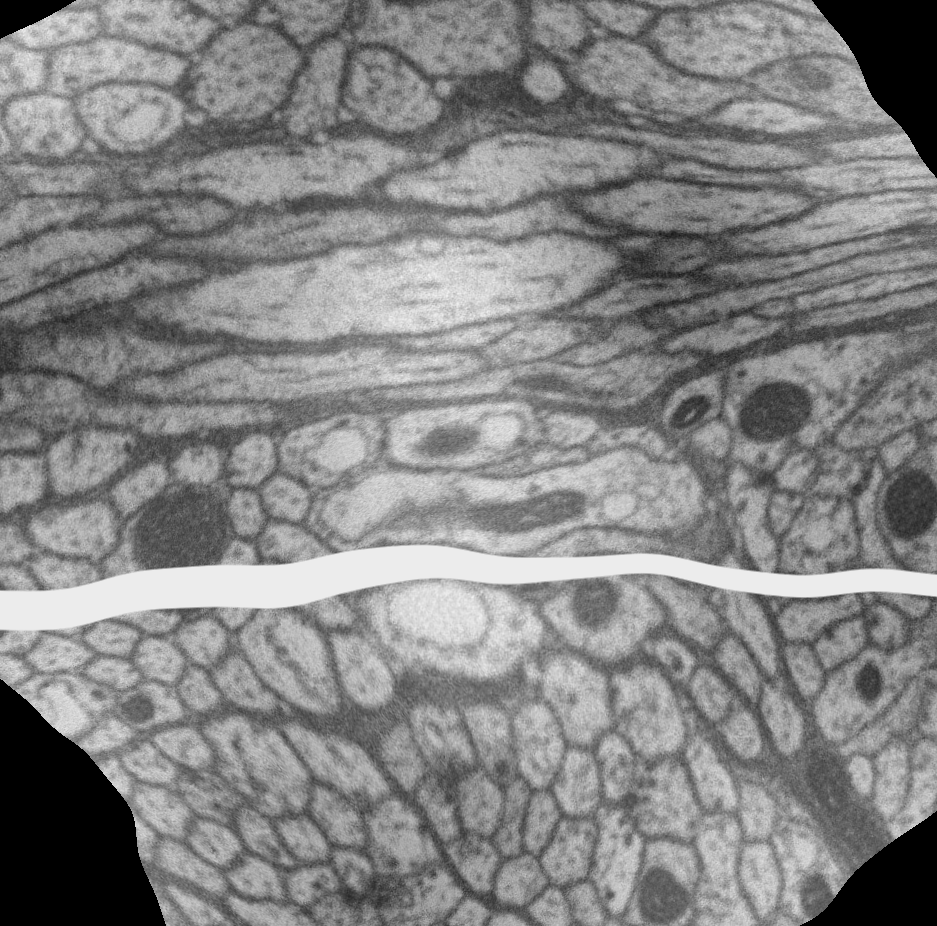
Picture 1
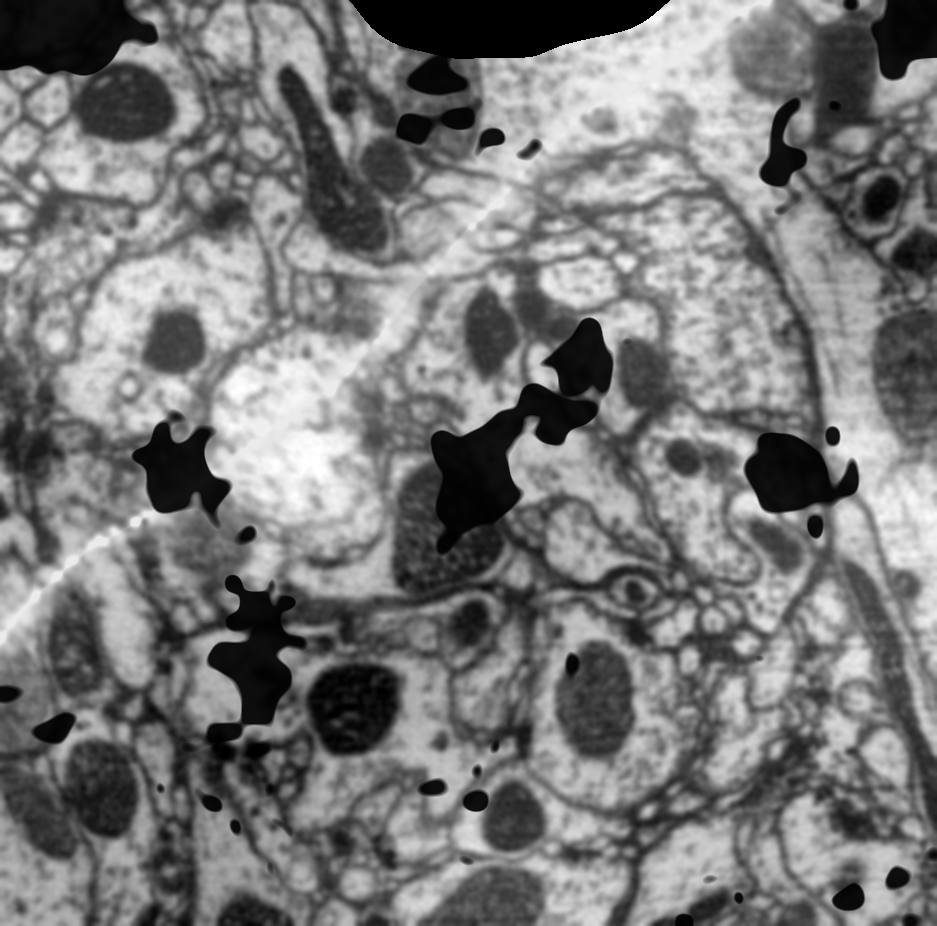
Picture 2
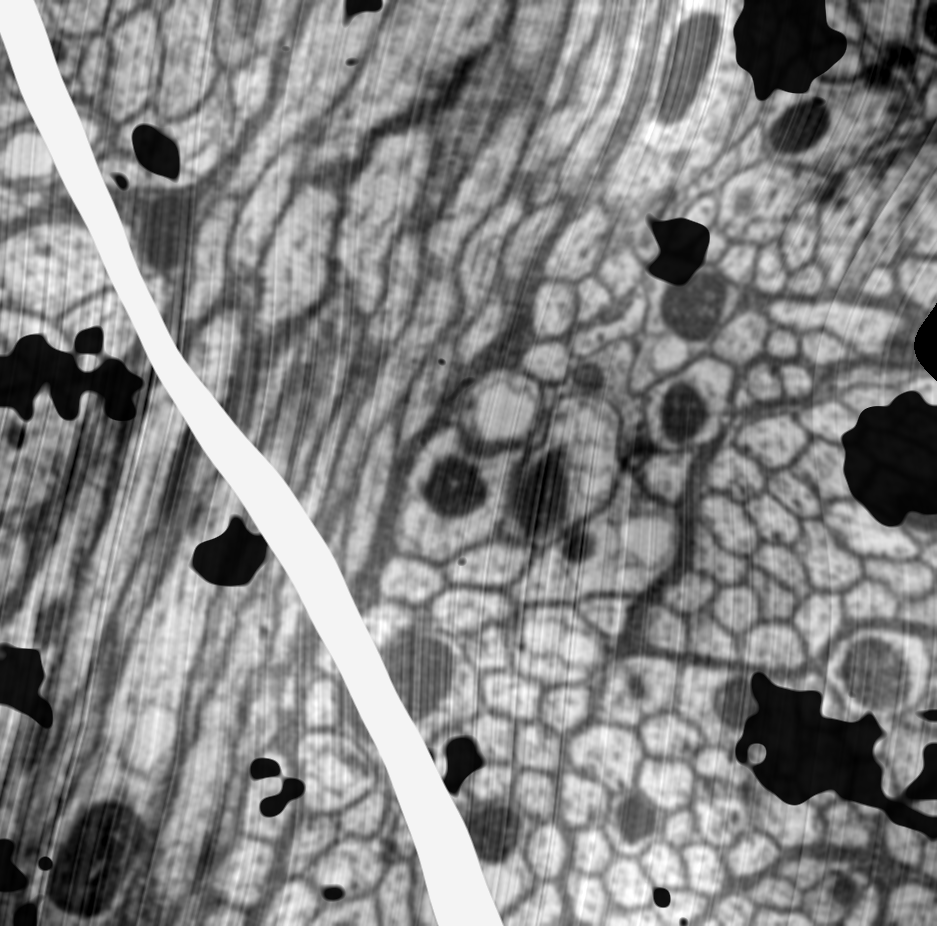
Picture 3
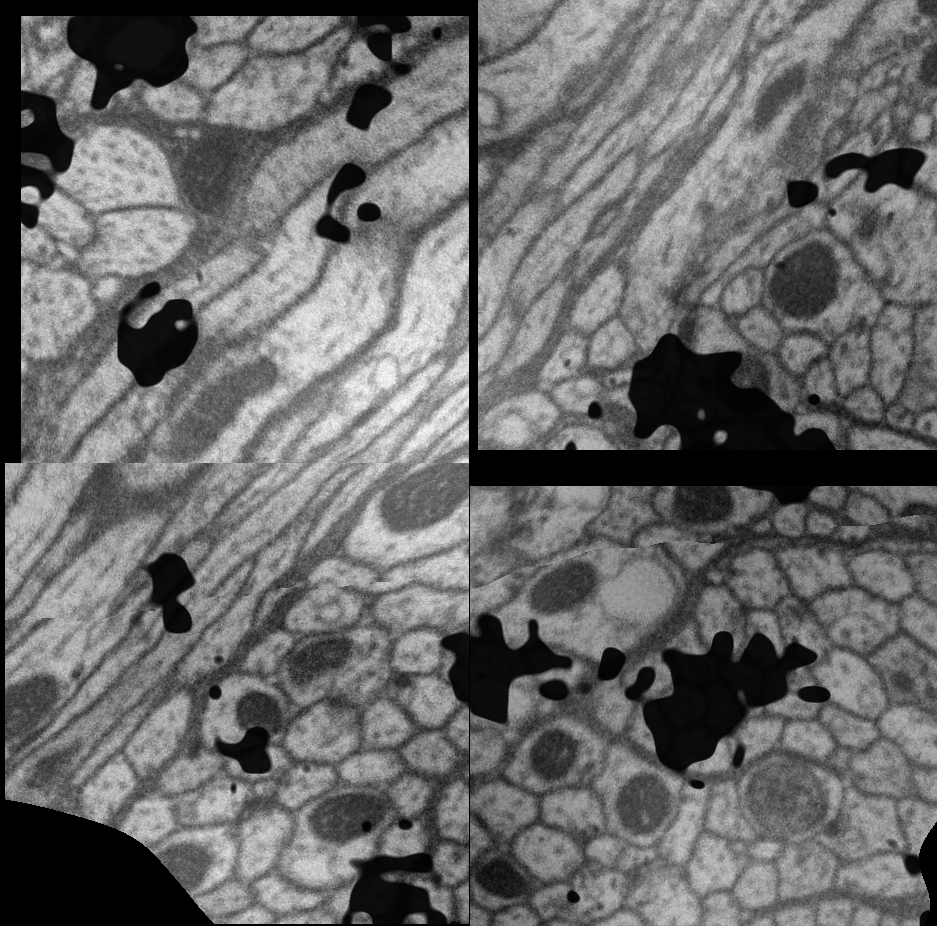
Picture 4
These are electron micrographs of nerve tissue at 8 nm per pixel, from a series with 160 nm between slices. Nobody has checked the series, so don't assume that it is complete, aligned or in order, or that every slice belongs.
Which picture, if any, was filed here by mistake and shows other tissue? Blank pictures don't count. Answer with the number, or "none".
2

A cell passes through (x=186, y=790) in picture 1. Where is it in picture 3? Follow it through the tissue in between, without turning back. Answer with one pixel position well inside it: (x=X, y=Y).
(x=632, y=820)

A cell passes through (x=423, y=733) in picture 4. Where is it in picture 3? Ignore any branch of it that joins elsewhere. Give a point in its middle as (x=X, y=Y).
(x=538, y=746)

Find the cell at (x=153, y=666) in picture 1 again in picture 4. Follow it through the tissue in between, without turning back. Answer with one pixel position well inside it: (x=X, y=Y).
(x=385, y=724)

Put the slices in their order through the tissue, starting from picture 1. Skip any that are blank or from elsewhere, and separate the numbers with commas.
1, 3, 4

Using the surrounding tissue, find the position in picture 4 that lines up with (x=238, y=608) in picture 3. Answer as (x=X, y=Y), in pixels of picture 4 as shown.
(x=205, y=545)

